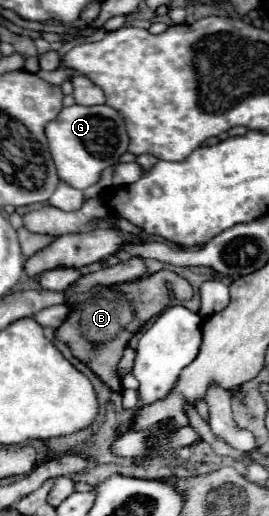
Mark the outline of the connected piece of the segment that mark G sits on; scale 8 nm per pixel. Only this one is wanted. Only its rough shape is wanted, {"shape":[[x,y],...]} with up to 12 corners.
{"shape":[[110,106],[62,108],[46,126],[60,180],[86,190],[128,150]]}

